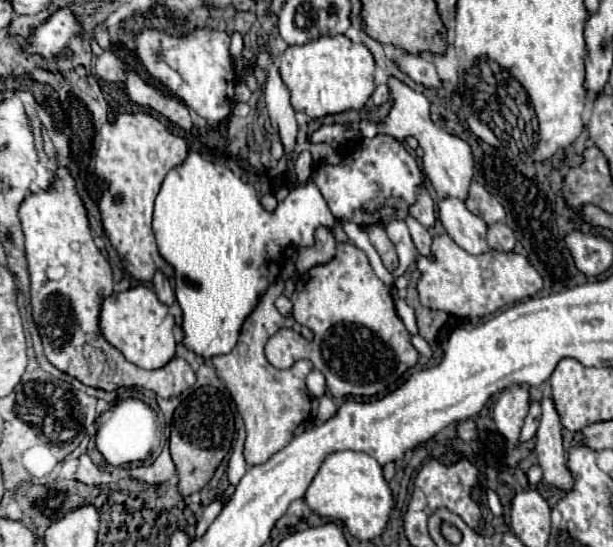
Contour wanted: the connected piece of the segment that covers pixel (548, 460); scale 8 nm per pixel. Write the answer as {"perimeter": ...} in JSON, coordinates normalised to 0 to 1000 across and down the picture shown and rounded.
{"perimeter":[[[899,728],[883,731],[886,761],[876,786],[876,841],[886,859],[886,874],[892,885],[928,899],[935,892],[935,870],[925,856],[922,823],[915,808],[915,771]]]}

